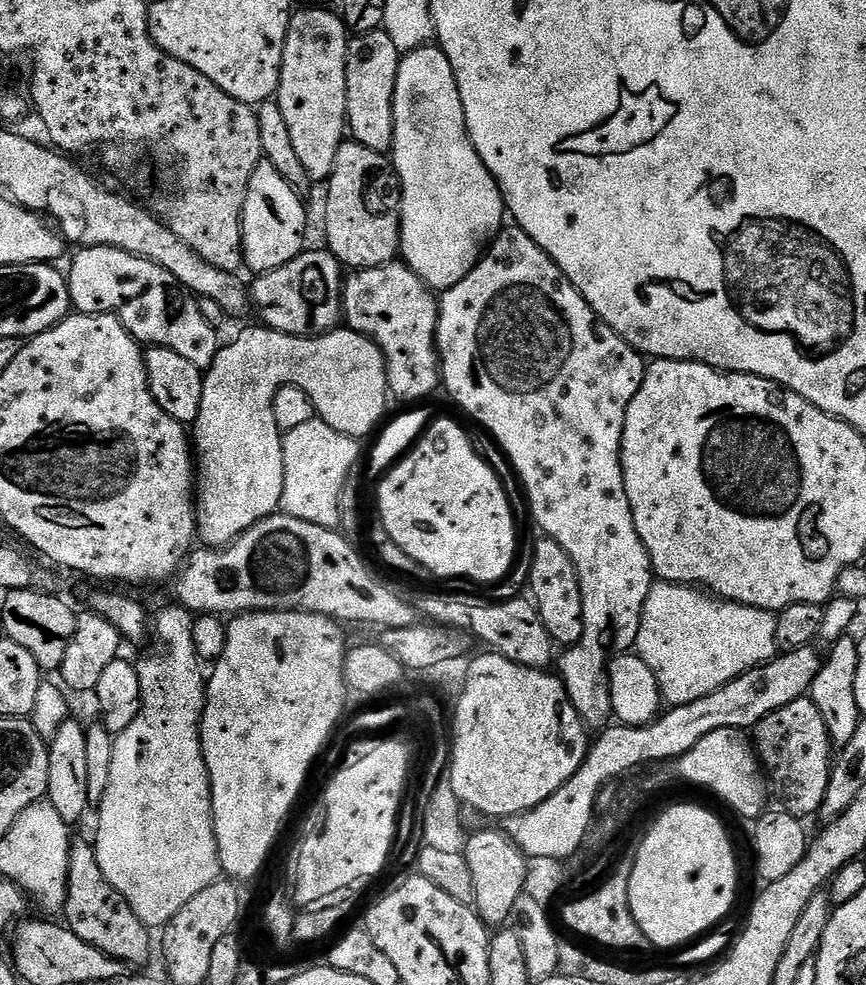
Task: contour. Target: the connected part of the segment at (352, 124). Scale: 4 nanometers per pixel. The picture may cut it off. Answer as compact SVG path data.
M383 30L356 34L348 41L346 110L348 132L355 143L375 152L391 153L394 142L394 88L402 53Z

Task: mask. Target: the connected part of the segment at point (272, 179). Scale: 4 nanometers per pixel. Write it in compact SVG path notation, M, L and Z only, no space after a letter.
M261 159L250 178L242 214L244 264L252 274L278 270L278 266L286 266L286 262L305 251L308 212L300 200L303 200L301 193L292 188L290 182L286 182L286 178L282 178L282 174L278 174L278 170L274 170L268 160Z

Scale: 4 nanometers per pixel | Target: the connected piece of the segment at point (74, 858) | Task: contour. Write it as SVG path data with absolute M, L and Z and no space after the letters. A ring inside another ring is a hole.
M91 839L71 841L68 897L62 909L62 920L70 931L82 938L82 942L90 942L90 946L102 950L102 954L110 954L110 958L118 958L123 964L144 964L152 952L149 925L130 910L130 902L126 902L123 892L110 886L108 876L102 874L102 866L98 866L96 846Z

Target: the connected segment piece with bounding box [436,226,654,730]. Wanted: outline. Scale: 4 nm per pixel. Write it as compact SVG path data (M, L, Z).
M515 226L505 227L488 245L487 252L480 257L474 270L470 270L470 274L466 274L466 278L462 278L458 286L447 288L439 297L439 301L440 317L436 327L436 351L441 362L440 375L443 391L448 391L452 395L453 402L466 415L473 416L504 447L509 462L516 467L516 472L520 475L525 490L528 491L528 504L532 507L532 516L536 519L537 526L544 531L541 533L547 539L558 542L558 546L562 546L562 550L570 554L578 570L578 582L582 590L582 638L578 644L573 644L567 650L561 651L564 652L561 656L559 653L558 675L564 681L564 689L570 702L574 702L574 710L578 710L578 714L584 719L589 729L603 729L613 719L608 666L614 657L631 653L635 649L642 622L642 610L646 606L646 598L654 583L652 563L646 546L634 526L634 514L626 498L626 482L620 461L626 410L630 402L634 402L634 394L638 394L644 381L645 357L629 346L606 321L597 316L595 310L586 302L586 298L582 298L580 291L570 282L570 278L566 278L566 274L559 266L536 245L534 238L530 238Z

